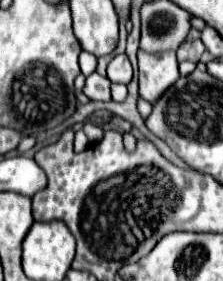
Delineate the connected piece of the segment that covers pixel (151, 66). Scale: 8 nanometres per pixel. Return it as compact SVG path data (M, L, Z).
M140 49L138 67L140 67L140 95L150 103L154 103L180 77L174 51L148 53Z

